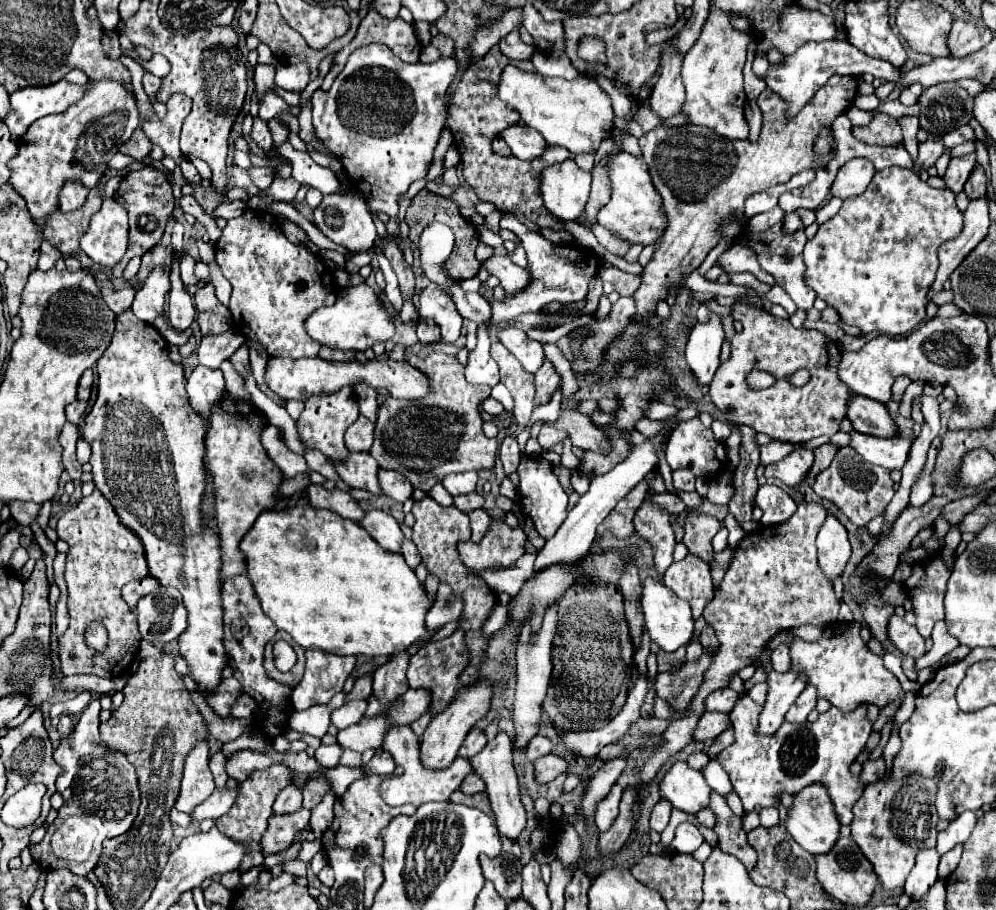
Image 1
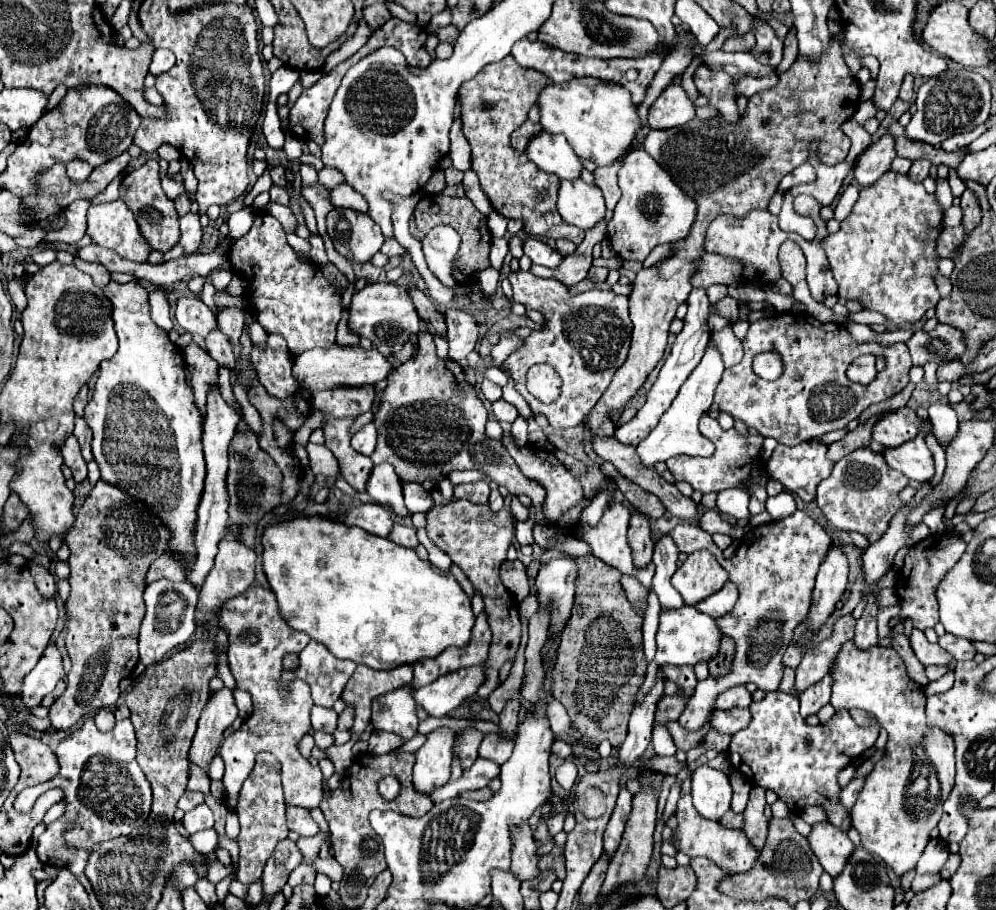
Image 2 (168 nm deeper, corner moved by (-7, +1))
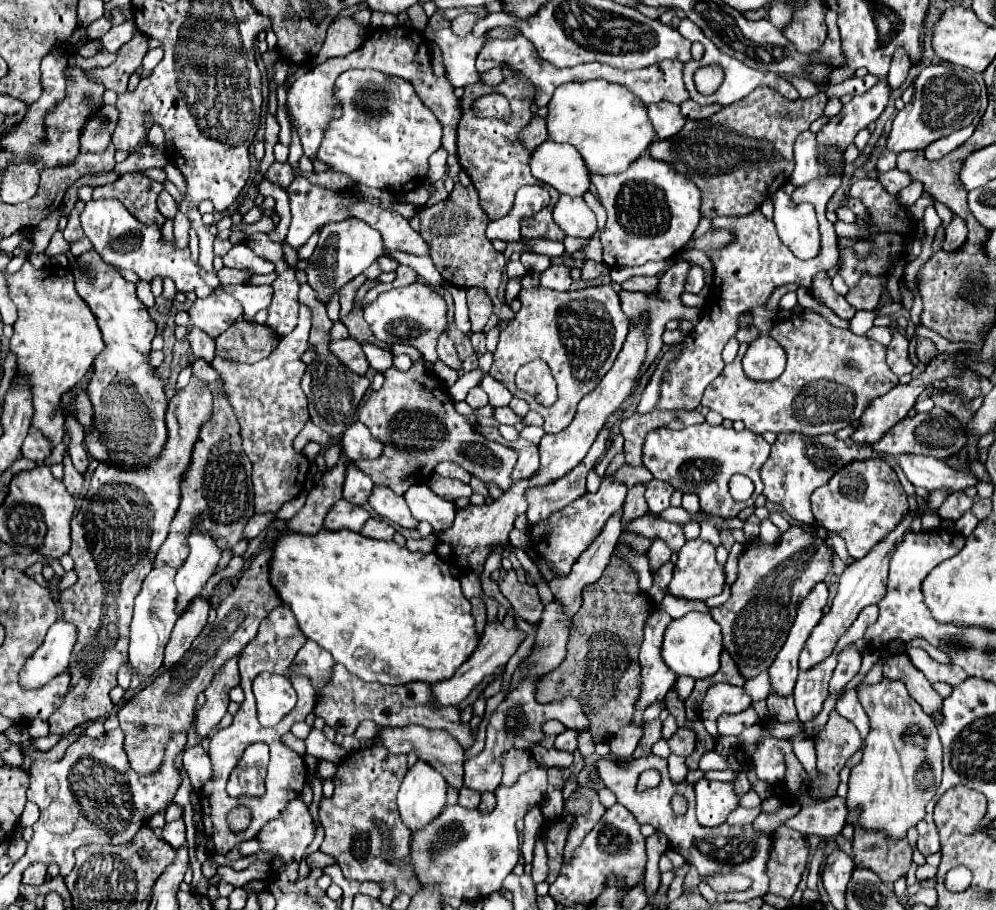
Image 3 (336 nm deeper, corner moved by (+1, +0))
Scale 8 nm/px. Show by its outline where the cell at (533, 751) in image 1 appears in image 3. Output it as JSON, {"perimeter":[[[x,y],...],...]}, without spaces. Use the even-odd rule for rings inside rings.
{"perimeter":[[[564,730],[562,734],[558,734],[556,738],[556,748],[558,750],[568,750],[574,752],[578,748],[578,730]]]}

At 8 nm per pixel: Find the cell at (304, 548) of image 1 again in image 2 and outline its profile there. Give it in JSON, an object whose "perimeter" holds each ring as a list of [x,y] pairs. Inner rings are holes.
{"perimeter":[[[298,515],[288,521],[266,525],[262,533],[262,567],[276,595],[282,619],[310,639],[324,643],[338,659],[364,663],[372,669],[394,669],[402,663],[412,663],[440,655],[446,647],[464,647],[470,639],[474,613],[470,599],[448,571],[432,569],[414,551],[332,521],[326,515]]]}

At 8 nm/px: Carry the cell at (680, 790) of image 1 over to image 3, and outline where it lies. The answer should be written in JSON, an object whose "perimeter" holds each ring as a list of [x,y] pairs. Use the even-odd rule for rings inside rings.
{"perimeter":[[[696,782],[696,816],[702,826],[714,828],[726,822],[728,814],[738,808],[738,796],[730,782]]]}

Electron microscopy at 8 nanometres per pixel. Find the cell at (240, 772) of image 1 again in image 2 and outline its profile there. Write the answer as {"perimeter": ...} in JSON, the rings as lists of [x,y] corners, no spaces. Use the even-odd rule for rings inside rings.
{"perimeter":[[[254,583],[248,591],[242,595],[236,595],[234,599],[228,599],[218,609],[218,627],[228,633],[234,643],[230,643],[228,659],[230,669],[236,679],[236,687],[242,691],[248,691],[252,695],[254,711],[252,715],[242,723],[242,727],[224,739],[220,747],[220,755],[226,763],[224,773],[224,787],[226,787],[226,807],[230,813],[234,813],[238,787],[242,787],[244,777],[250,775],[254,767],[254,759],[260,751],[270,751],[274,757],[278,757],[282,765],[282,785],[284,785],[284,797],[288,805],[300,805],[306,809],[314,809],[320,805],[322,797],[322,771],[320,767],[310,765],[308,759],[304,759],[298,751],[298,739],[302,739],[306,733],[310,733],[310,709],[312,709],[312,697],[310,687],[304,681],[290,681],[286,689],[282,689],[282,657],[286,653],[300,653],[310,637],[302,631],[296,631],[284,623],[284,619],[278,613],[278,605],[274,599],[274,593],[258,583]],[[242,631],[254,631],[256,641],[250,639],[238,639]]]}

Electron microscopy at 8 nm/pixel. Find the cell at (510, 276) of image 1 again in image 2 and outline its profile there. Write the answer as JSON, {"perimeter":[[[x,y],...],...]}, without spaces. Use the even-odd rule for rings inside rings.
{"perimeter":[[[522,269],[508,273],[508,281],[514,291],[514,303],[524,305],[528,311],[540,311],[546,317],[546,327],[544,331],[534,331],[530,337],[526,337],[524,347],[512,353],[504,361],[504,365],[510,369],[516,381],[516,389],[528,401],[534,415],[546,415],[550,427],[558,431],[576,427],[592,411],[594,403],[598,403],[598,399],[604,395],[618,367],[622,367],[622,363],[626,361],[630,349],[628,297],[600,289],[572,295],[558,279],[542,279]],[[536,363],[548,363],[558,371],[562,379],[560,397],[550,405],[544,405],[540,399],[530,397],[524,387],[524,375],[528,367]]]}

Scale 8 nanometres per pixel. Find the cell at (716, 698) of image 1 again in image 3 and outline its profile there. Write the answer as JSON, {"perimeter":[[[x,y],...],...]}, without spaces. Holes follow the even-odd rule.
{"perimeter":[[[712,684],[700,704],[700,720],[712,738],[720,738],[716,720],[722,714],[738,714],[752,704],[744,688],[732,684]]]}

